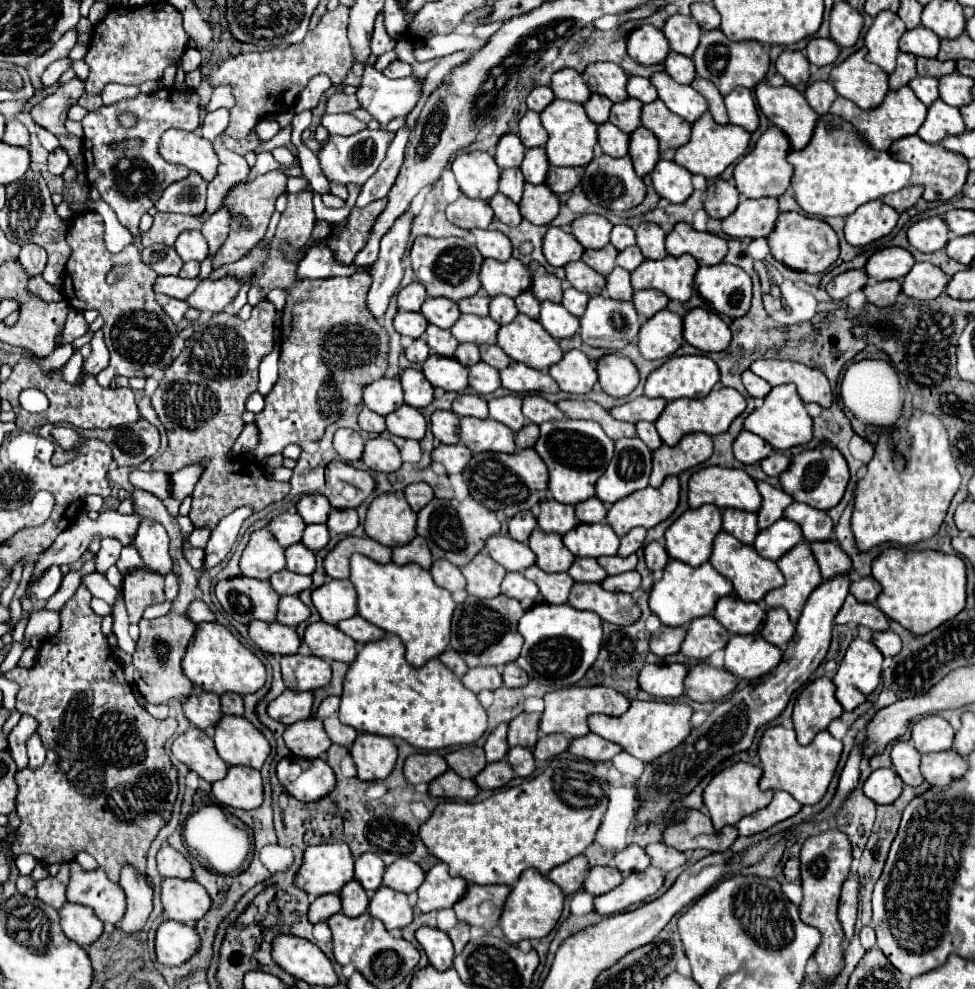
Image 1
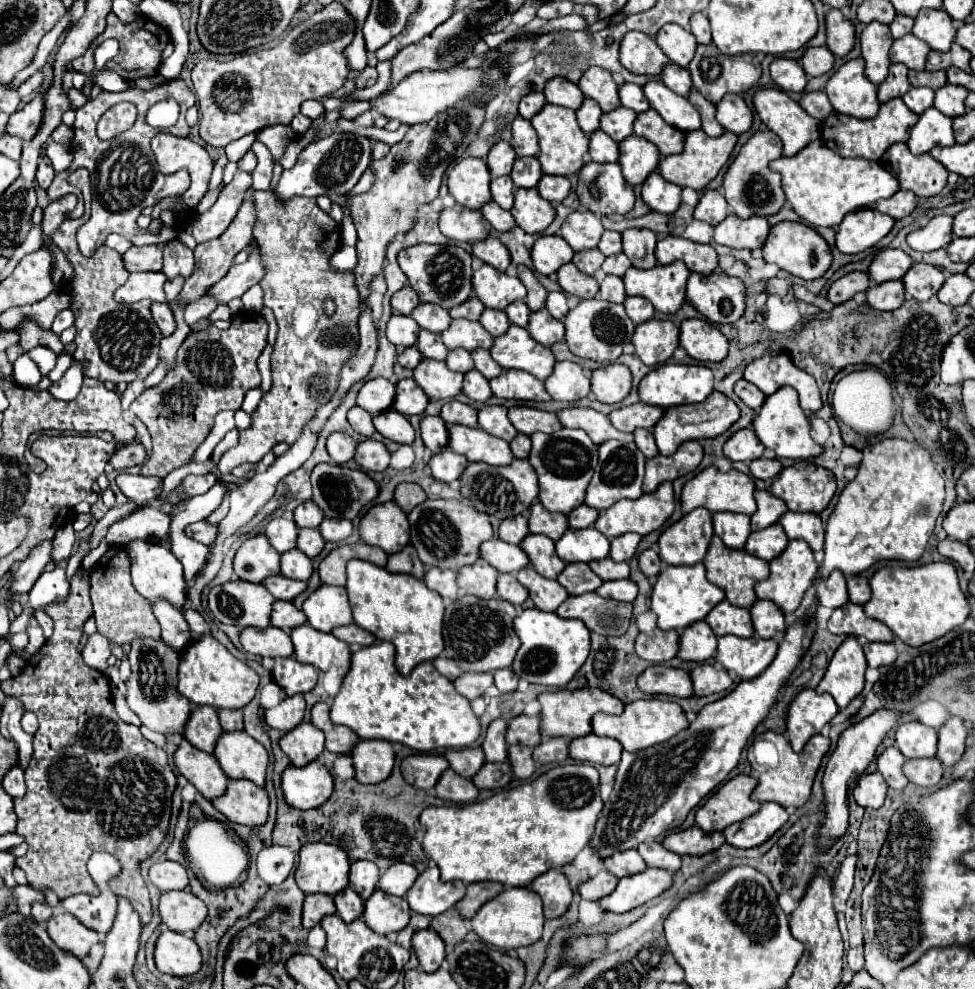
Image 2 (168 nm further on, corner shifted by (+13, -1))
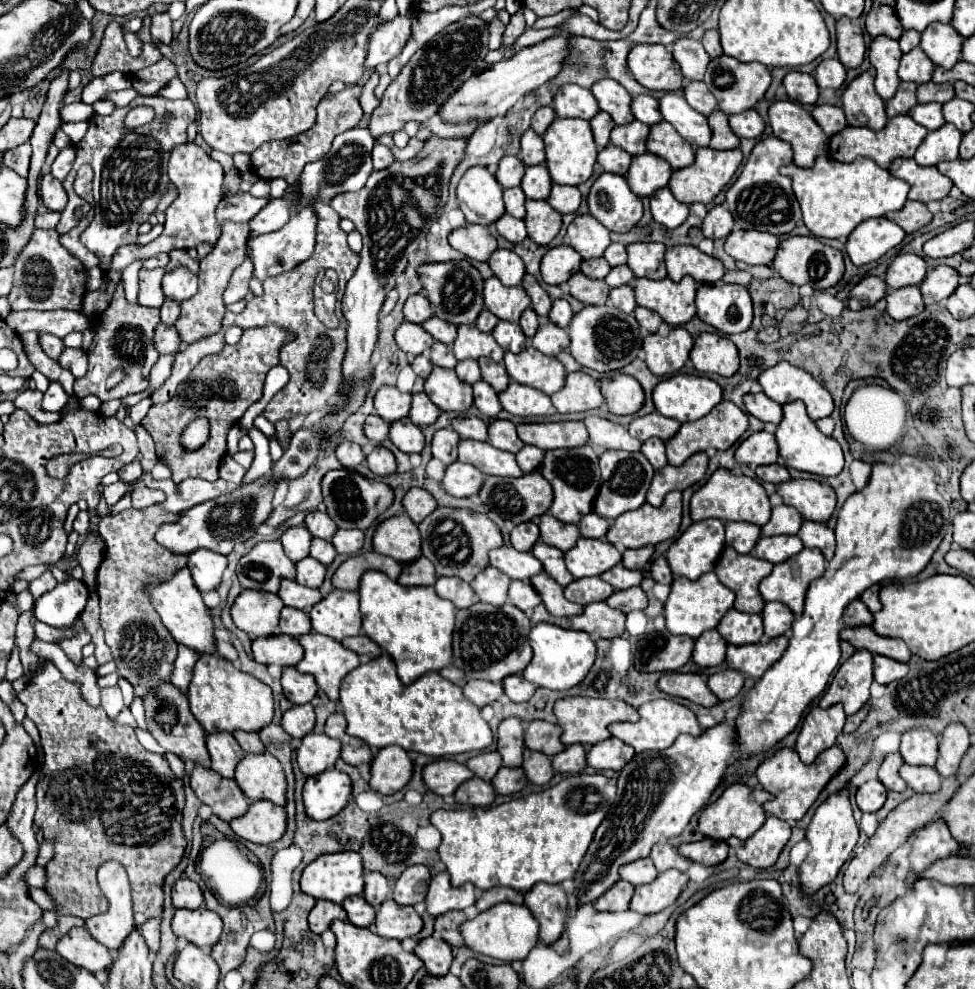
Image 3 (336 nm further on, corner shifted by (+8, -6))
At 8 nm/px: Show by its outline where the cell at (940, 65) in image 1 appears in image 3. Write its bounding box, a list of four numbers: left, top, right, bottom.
[917,81,955,105]

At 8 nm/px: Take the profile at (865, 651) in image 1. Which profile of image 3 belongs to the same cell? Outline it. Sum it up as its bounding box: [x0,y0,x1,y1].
[819,651,873,715]

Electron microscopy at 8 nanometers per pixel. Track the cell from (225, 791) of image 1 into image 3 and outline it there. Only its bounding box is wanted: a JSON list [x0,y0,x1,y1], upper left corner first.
[231,803,287,845]

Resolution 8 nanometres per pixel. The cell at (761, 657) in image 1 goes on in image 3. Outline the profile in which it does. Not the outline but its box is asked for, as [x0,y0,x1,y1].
[727,635,789,679]

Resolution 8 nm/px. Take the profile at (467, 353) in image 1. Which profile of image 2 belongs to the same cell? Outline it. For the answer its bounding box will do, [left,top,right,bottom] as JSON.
[446,348,474,374]

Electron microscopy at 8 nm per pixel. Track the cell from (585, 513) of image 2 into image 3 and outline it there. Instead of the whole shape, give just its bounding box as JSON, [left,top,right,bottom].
[579,513,609,539]

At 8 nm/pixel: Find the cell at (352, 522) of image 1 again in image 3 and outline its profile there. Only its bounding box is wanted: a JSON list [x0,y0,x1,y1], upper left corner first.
[331,531,363,555]

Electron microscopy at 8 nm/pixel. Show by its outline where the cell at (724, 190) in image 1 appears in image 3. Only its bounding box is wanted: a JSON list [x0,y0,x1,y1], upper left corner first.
[703,205,733,239]

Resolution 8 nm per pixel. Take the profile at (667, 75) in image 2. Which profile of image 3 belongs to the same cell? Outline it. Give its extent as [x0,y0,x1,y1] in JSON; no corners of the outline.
[683,81,719,117]

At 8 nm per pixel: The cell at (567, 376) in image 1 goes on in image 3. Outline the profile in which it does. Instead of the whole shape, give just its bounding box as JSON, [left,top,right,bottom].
[551,371,605,413]

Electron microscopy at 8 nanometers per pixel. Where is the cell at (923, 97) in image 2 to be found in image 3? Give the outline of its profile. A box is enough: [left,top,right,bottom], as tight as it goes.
[909,103,945,131]

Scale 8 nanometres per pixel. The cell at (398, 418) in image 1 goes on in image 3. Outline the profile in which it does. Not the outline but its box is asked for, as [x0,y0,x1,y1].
[389,417,425,453]

